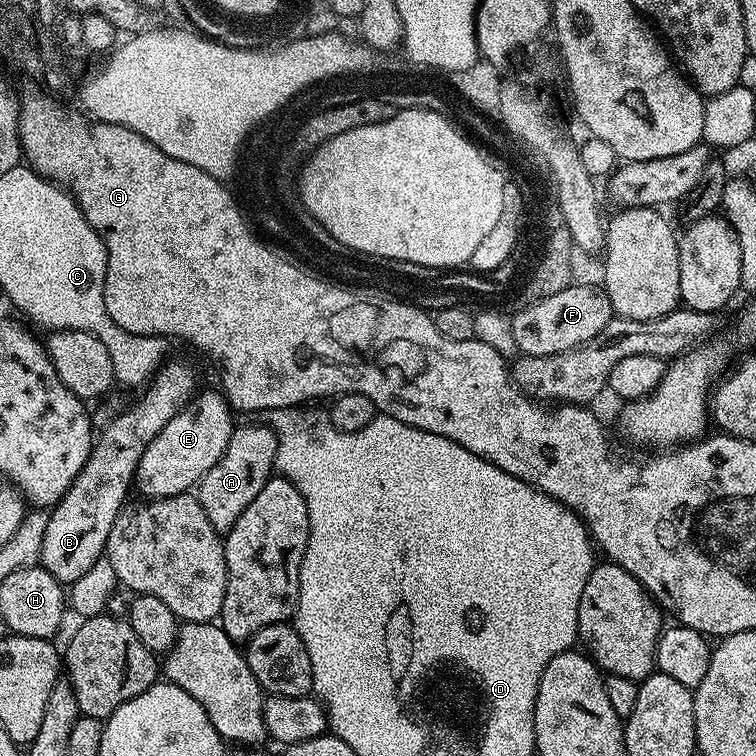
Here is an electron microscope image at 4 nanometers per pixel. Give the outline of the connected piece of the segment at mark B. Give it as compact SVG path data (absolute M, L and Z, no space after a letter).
M171 360L157 368L155 376L139 393L141 396L121 416L114 417L101 432L99 429L86 466L74 478L68 493L49 511L39 563L65 586L75 583L105 555L110 526L114 526L114 518L126 507L128 487L133 487L136 467L146 446L154 442L162 426L197 391L195 370L180 360Z

